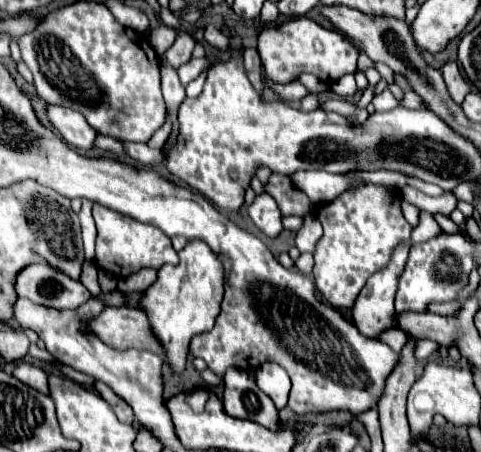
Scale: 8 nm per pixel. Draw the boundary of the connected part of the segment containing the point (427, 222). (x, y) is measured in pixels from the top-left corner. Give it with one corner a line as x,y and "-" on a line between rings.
420,211
420,221
418,225
412,229
412,243
420,243
420,241
426,241
426,239
432,239
434,235
440,233
440,225
436,223
436,219
426,213
426,211

